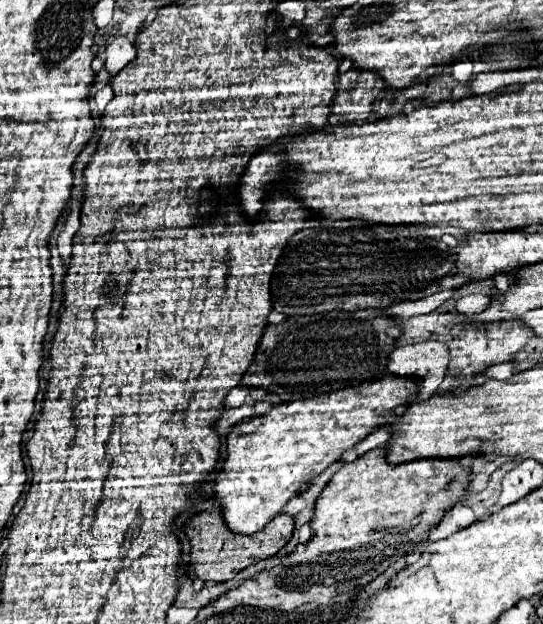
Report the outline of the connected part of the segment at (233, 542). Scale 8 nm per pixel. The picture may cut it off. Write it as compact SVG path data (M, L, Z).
M216 503L210 511L196 513L190 523L186 525L186 535L190 537L192 551L190 551L190 565L196 573L196 577L212 583L222 583L228 579L234 579L242 569L248 565L254 565L262 559L270 559L276 555L292 537L294 531L294 517L280 513L276 515L262 531L254 535L240 535L228 529L224 517L222 517L222 507Z

